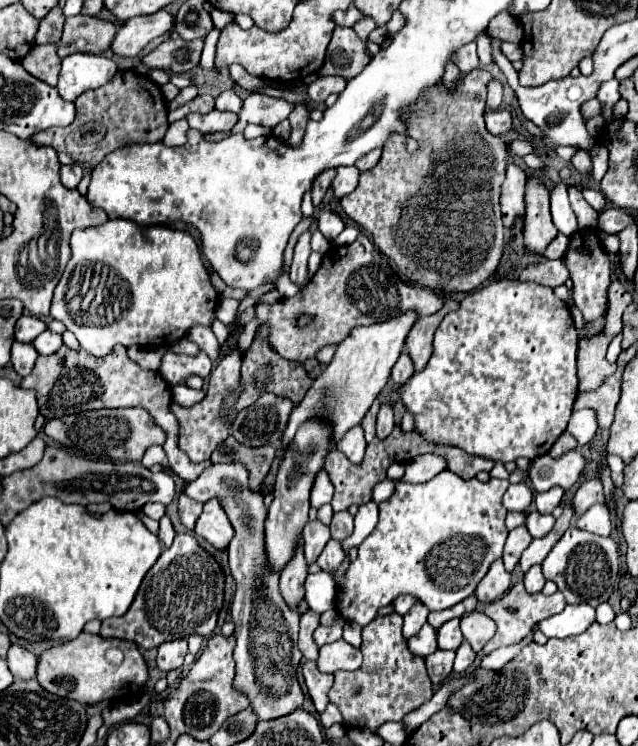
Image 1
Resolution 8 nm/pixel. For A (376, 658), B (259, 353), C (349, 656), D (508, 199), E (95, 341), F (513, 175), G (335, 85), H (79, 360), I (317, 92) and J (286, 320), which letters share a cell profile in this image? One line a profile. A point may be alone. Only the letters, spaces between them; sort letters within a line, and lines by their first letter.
A
B
C
D F
E
G I
H
J

